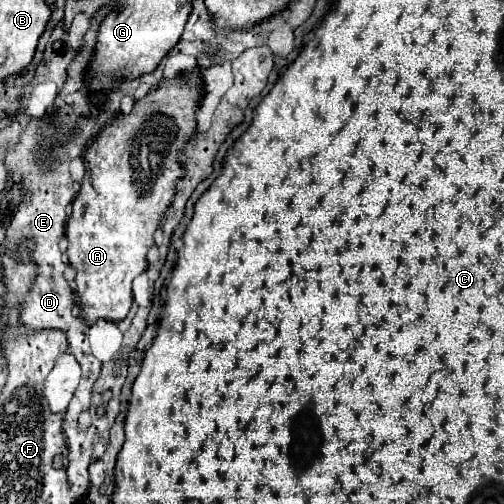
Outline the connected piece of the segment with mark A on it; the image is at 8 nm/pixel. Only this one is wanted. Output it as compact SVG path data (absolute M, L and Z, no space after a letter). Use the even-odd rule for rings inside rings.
M196 71L180 75L180 81L162 79L158 89L138 99L128 115L118 115L88 147L86 175L66 225L66 255L76 269L78 315L86 325L100 319L122 321L128 315L132 281L148 267L146 253L174 197L172 183L184 173L180 151L196 129L200 97L202 79Z

